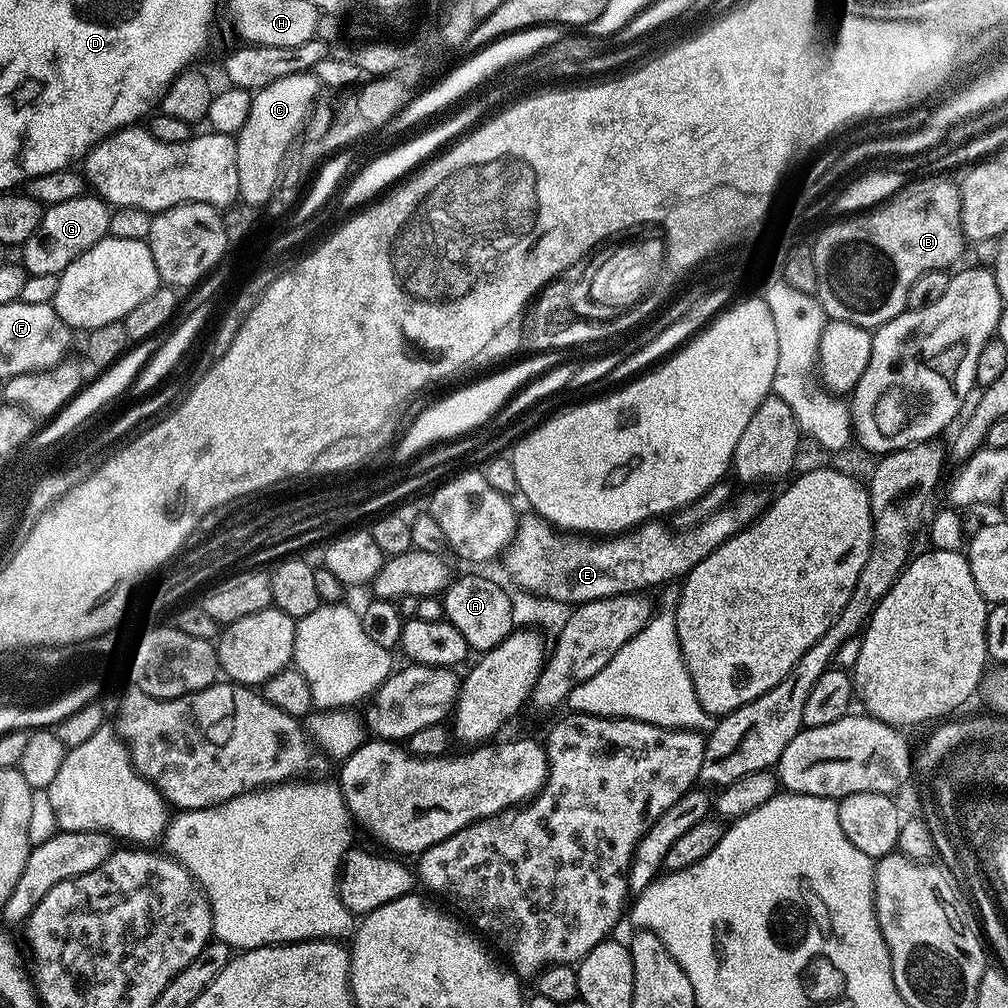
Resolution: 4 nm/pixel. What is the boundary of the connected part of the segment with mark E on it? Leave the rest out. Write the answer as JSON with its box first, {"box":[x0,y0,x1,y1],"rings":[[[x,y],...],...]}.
{"box":[502,490,766,606],"rings":[[[744,490],[744,492],[735,497],[727,506],[718,509],[712,516],[707,517],[700,524],[695,526],[685,527],[683,530],[685,532],[680,532],[675,536],[666,525],[660,524],[664,522],[645,522],[629,531],[622,532],[619,534],[609,535],[607,538],[593,538],[588,534],[573,534],[567,530],[561,530],[551,524],[548,521],[542,519],[540,516],[535,514],[527,514],[528,516],[521,515],[519,517],[516,526],[516,536],[509,542],[506,551],[503,553],[502,561],[504,560],[504,568],[508,571],[508,576],[517,585],[515,586],[521,592],[529,592],[536,596],[542,596],[546,599],[557,600],[560,603],[564,603],[569,606],[575,606],[578,604],[585,604],[591,600],[597,600],[598,598],[606,598],[607,596],[617,596],[618,594],[626,594],[627,592],[644,592],[645,590],[652,590],[655,584],[664,584],[667,580],[672,580],[677,576],[677,578],[683,578],[688,575],[694,566],[698,566],[698,562],[702,562],[702,558],[706,558],[711,552],[718,546],[722,546],[722,542],[726,542],[734,534],[738,534],[743,528],[748,527],[749,524],[753,523],[759,517],[760,513],[764,511],[766,507],[766,499],[760,492],[750,492],[754,490]]]}

